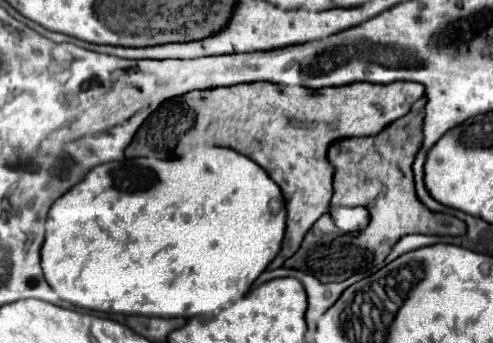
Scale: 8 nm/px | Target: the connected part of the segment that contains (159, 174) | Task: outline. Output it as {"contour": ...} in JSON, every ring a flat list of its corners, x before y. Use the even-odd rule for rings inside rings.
{"contour":[[198,147,180,159,162,161,156,157,138,157,138,159,122,159,112,163,96,165,88,171,88,175,76,183,70,191,54,201,46,219,46,237,42,245,42,269,46,283,58,293,60,299,90,311,102,313,124,313,124,315,152,315,152,317,198,317,198,315,216,315,230,301,238,301,246,295,256,277,268,267,268,263,278,255,282,245,282,235,286,229,286,211,278,213,270,211,270,201,282,199,280,187,266,175,266,171,256,165,246,155,224,149,224,147]]}

